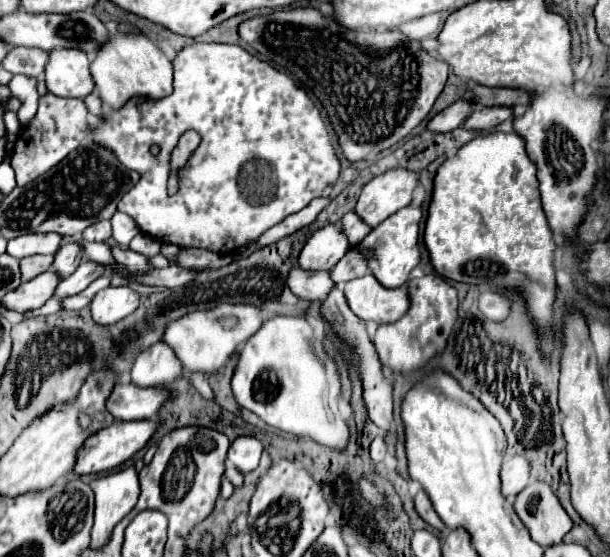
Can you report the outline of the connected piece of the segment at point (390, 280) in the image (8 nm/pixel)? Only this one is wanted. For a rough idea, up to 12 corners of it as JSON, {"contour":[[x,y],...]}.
{"contour":[[405,206],[357,250],[385,288],[419,264],[421,210]]}

